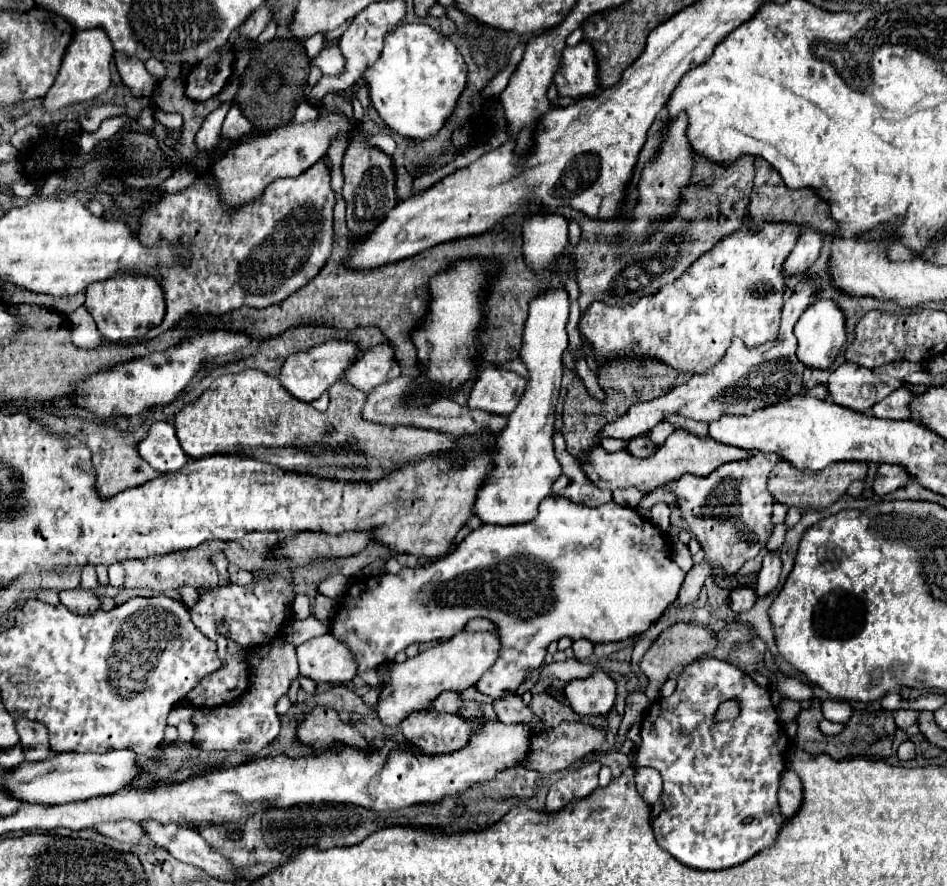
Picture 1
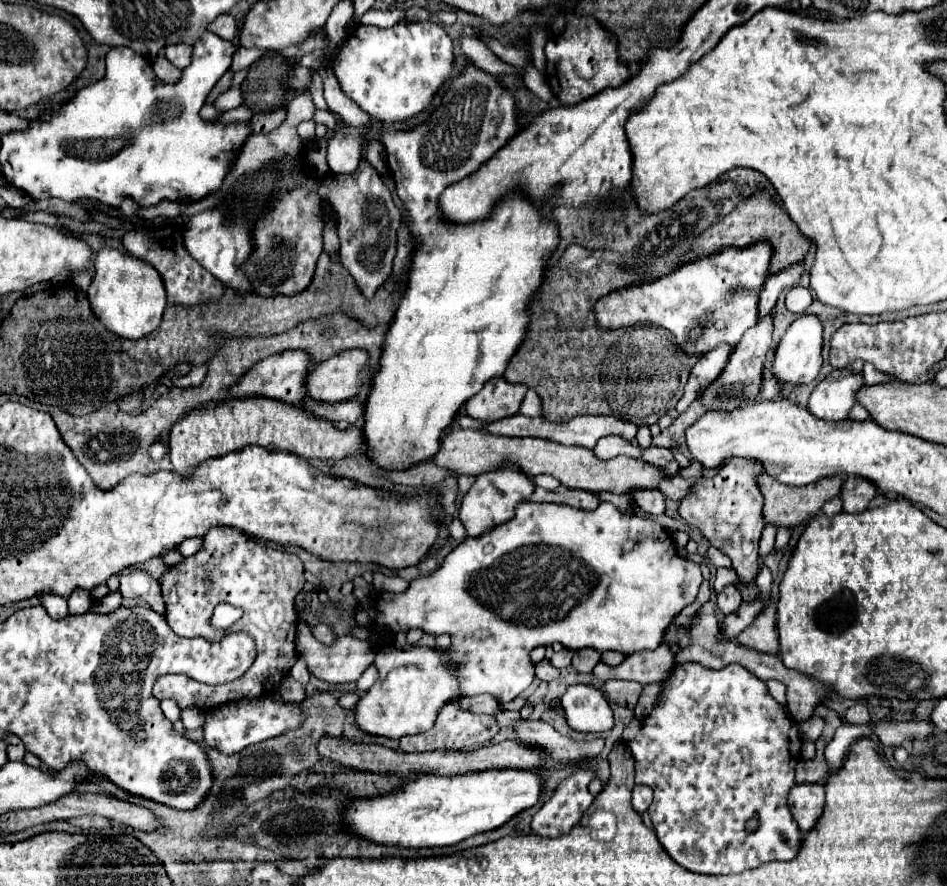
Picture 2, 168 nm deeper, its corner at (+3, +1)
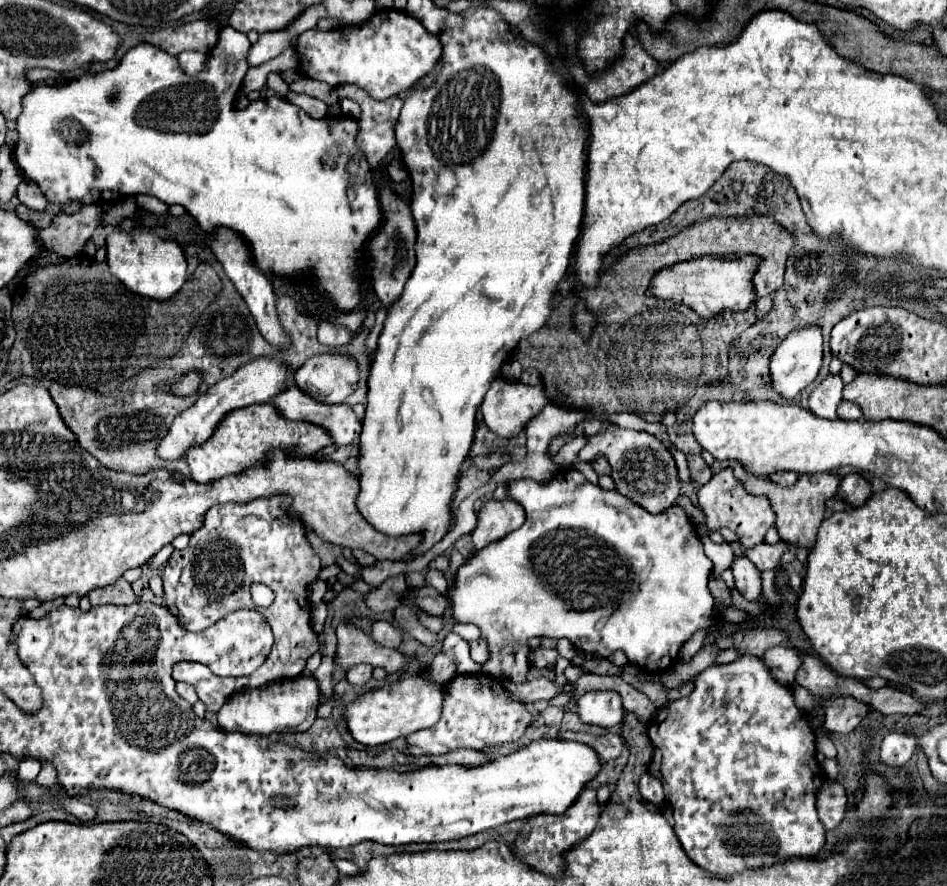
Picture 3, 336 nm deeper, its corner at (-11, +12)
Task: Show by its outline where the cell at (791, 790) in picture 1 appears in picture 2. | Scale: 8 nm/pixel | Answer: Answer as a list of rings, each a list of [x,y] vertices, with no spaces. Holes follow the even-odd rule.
[[[821,783],[815,785],[795,785],[789,793],[789,807],[799,823],[799,829],[807,833],[819,821],[825,807],[825,789]]]

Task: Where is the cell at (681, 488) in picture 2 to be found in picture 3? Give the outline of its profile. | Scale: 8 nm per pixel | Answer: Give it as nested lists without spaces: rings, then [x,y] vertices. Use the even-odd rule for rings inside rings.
[[[715,460],[709,470],[713,474],[717,474],[719,470],[731,466],[735,470],[735,478],[745,486],[745,490],[749,494],[765,494],[769,500],[771,500],[771,506],[777,514],[777,530],[779,530],[779,536],[781,540],[789,542],[789,544],[795,544],[795,546],[807,546],[811,548],[813,542],[815,542],[815,536],[817,536],[817,530],[821,526],[821,522],[825,520],[825,500],[835,496],[837,490],[839,490],[839,482],[841,478],[837,474],[803,474],[799,476],[799,482],[795,482],[795,486],[775,486],[775,482],[767,482],[765,476],[753,476],[749,470],[743,470],[743,466],[739,466],[739,462],[731,462],[731,460]]]

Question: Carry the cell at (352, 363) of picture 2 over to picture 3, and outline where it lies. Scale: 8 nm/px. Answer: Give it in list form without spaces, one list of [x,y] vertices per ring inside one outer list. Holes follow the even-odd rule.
[[[321,354],[309,358],[297,372],[295,384],[325,404],[343,402],[359,382],[357,360],[349,354]]]

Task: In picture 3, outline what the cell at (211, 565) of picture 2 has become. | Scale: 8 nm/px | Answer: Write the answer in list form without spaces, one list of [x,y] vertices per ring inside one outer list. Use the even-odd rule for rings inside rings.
[[[285,496],[269,500],[253,500],[249,504],[219,504],[207,510],[203,526],[191,534],[189,546],[175,550],[163,572],[165,602],[179,624],[191,632],[205,630],[219,622],[219,618],[241,610],[253,608],[249,594],[251,582],[261,582],[275,592],[269,608],[259,608],[275,634],[275,644],[265,664],[249,676],[221,678],[198,662],[179,662],[173,666],[173,680],[189,682],[199,700],[209,712],[217,712],[223,702],[237,690],[259,688],[269,682],[295,678],[305,670],[307,658],[319,652],[319,638],[309,624],[307,588],[321,570],[319,556],[311,554],[311,544],[305,538],[305,528],[295,518],[289,518],[289,502]],[[259,530],[269,530],[269,536]],[[285,548],[285,560],[283,560]],[[289,638],[289,650],[285,642]],[[283,644],[283,650],[279,648]]]

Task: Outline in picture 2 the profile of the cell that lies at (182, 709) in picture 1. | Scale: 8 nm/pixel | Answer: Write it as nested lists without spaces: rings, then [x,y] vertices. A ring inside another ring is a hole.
[[[163,699],[163,701],[161,701],[161,709],[163,709],[165,717],[167,717],[171,723],[175,723],[175,721],[179,719],[181,709],[179,709],[177,701],[173,701],[173,699]]]

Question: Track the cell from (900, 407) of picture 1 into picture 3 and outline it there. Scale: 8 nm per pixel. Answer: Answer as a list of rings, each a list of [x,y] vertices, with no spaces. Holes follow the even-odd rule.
[[[843,400],[839,406],[839,418],[847,418],[847,420],[863,420],[863,410],[859,404],[851,402],[851,400]]]

